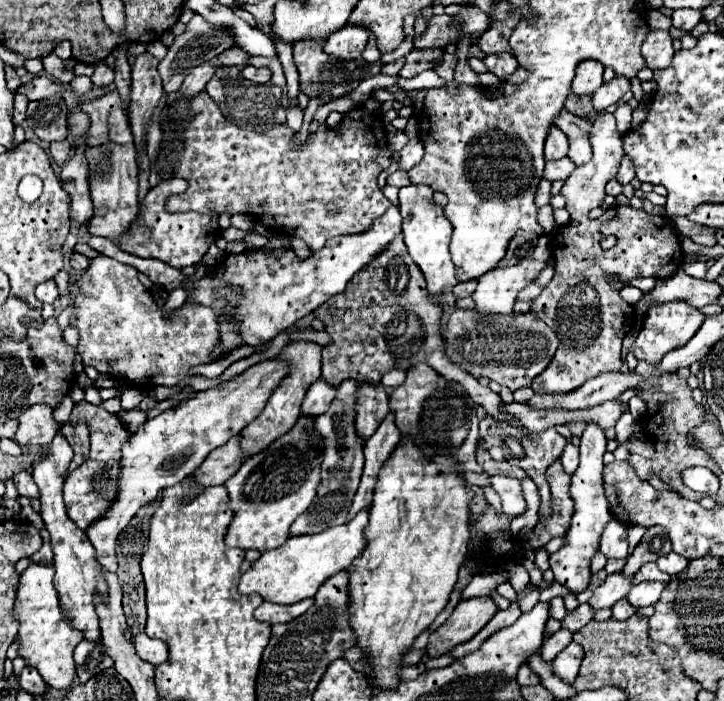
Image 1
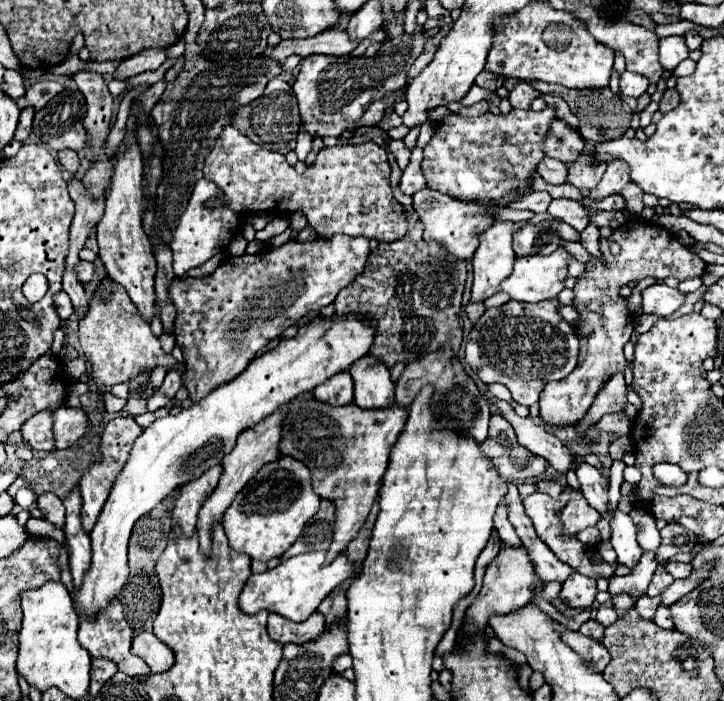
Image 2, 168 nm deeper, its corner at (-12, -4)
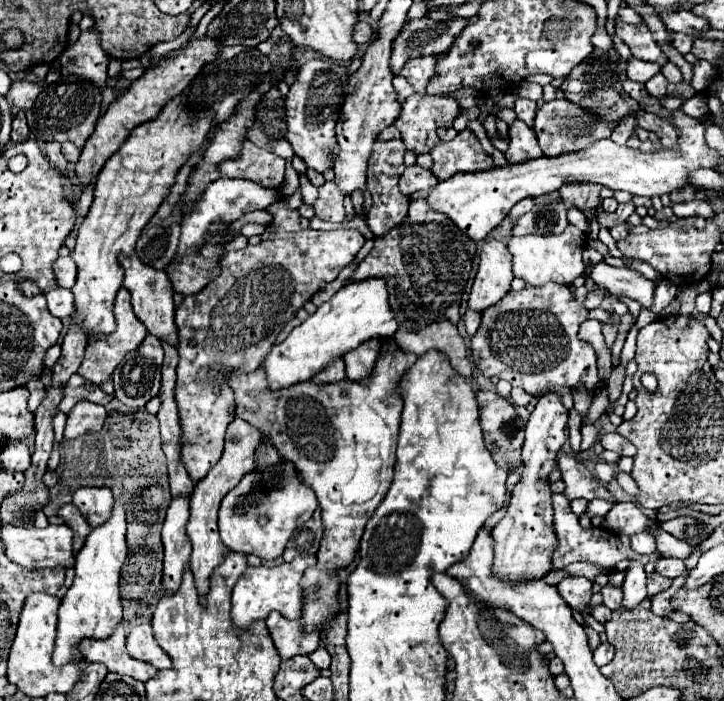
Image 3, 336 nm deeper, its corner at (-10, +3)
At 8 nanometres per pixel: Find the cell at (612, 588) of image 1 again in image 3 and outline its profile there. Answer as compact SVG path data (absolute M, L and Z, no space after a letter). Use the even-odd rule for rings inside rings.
M650 533L632 535L630 541L632 541L632 549L634 549L636 553L642 553L642 555L652 555L652 553L656 553L656 539L654 539L654 535L650 535Z

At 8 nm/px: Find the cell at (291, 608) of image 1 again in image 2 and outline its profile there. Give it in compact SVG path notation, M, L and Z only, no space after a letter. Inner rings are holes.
M314 612L304 622L292 622L288 618L282 618L280 614L268 616L268 634L278 644L306 644L308 640L316 640L324 632L324 616L320 612Z

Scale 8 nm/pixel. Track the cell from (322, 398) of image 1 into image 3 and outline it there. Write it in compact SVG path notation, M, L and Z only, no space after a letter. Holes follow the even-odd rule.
M338 361L334 365L330 365L330 369L324 369L322 373L318 373L318 377L312 377L312 381L316 385L328 385L328 383L340 383L346 379L346 369L344 369L344 361Z

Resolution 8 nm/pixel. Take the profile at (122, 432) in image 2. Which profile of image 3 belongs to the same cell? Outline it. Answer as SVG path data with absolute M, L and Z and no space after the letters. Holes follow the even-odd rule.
M80 487L76 489L72 503L80 509L90 527L98 527L110 517L114 497L106 487Z

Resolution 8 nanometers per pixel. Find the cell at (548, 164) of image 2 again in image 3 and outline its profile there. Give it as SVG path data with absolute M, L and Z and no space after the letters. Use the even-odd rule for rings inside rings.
M514 119L514 123L510 125L506 159L510 163L526 163L536 157L542 157L542 149L538 147L534 131L528 125L524 125L520 119Z

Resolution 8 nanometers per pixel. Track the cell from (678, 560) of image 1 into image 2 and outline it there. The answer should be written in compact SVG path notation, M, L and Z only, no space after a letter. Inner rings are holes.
M670 562L670 564L666 564L666 570L674 578L688 578L690 572L692 572L692 566L690 564L684 564L684 562Z

